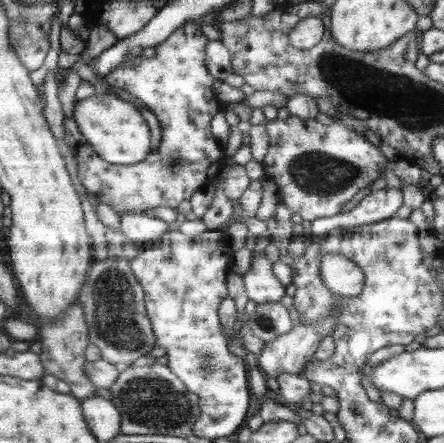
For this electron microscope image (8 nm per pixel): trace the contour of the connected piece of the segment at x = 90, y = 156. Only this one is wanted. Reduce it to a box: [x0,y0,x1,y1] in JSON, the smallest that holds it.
[72,22,226,216]

